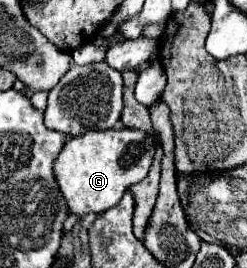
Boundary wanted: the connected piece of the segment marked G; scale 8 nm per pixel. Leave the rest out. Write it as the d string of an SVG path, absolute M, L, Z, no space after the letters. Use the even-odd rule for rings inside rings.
M129 127L93 129L69 139L55 161L55 177L67 197L69 211L83 217L87 213L103 213L117 205L131 185L147 177L157 145L155 135Z

